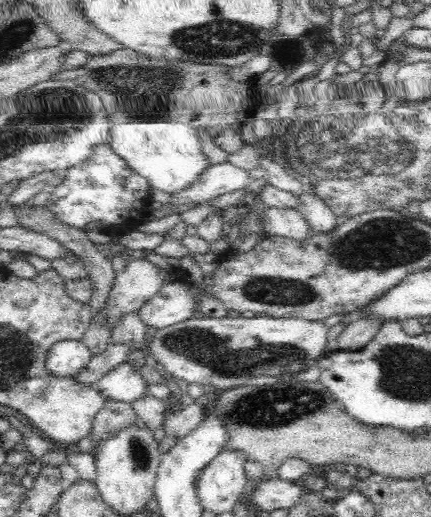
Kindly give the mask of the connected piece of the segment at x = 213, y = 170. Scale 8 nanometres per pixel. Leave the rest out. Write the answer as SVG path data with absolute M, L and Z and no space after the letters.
M229 162L209 165L188 187L170 194L171 208L181 215L221 194L244 189L253 181L248 176L247 170Z

